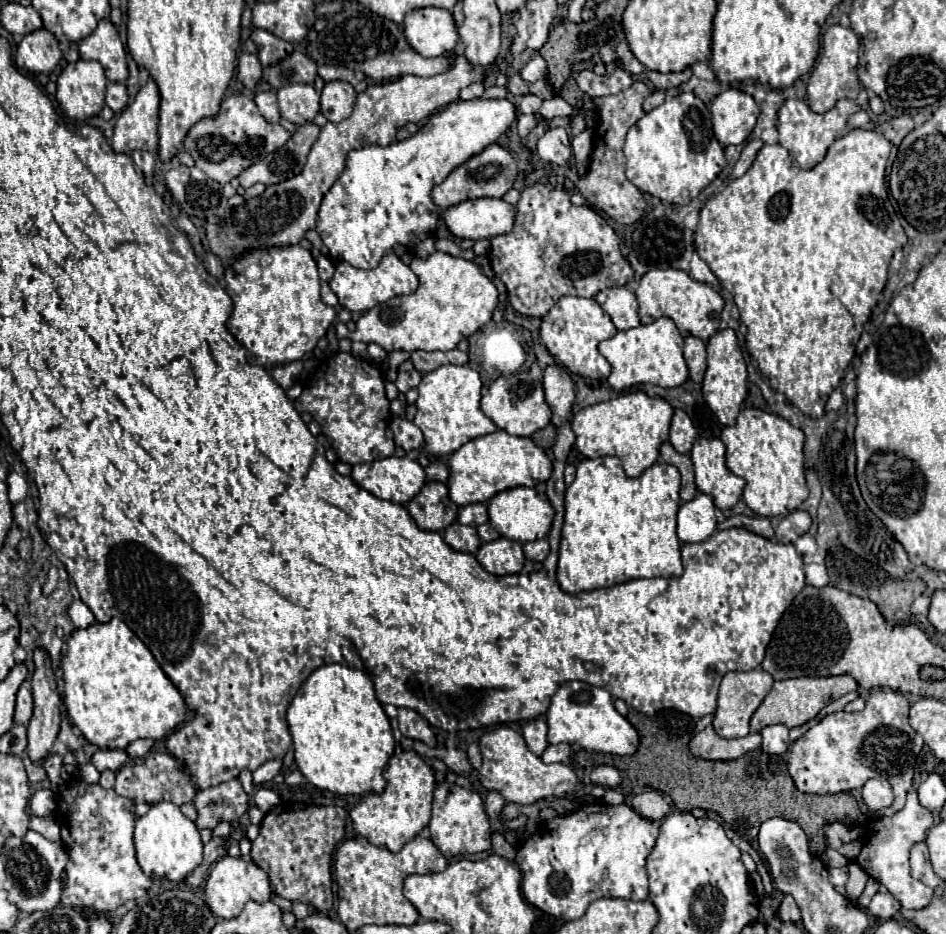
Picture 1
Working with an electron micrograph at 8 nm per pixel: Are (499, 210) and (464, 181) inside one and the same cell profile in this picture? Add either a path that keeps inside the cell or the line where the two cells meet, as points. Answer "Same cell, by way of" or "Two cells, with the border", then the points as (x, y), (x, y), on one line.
Two cells, with the border (452, 207), (454, 207), (454, 205), (458, 205), (458, 203), (462, 203), (462, 201), (469, 201), (470, 199), (502, 198)

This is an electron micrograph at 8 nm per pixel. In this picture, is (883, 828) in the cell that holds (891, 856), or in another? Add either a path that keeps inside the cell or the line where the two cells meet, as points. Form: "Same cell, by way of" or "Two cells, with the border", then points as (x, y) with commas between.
Same cell, by way of (881, 842)

